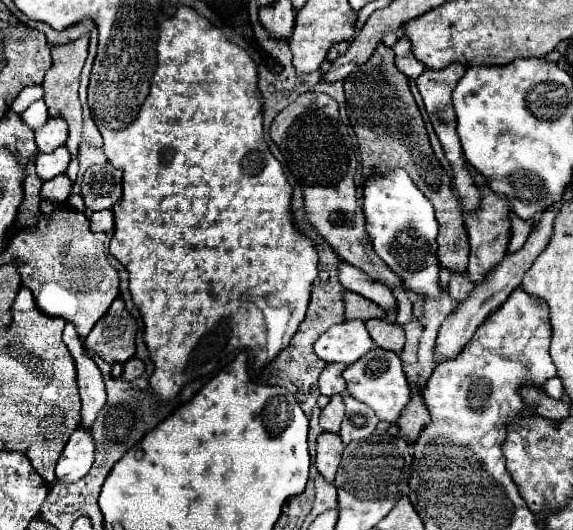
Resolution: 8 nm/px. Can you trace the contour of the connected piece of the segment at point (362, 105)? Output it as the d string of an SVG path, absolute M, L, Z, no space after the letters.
M380 45L368 63L360 65L356 71L350 73L350 77L344 79L344 91L346 91L348 119L354 127L360 145L364 177L370 177L372 173L392 171L398 167L406 169L412 181L436 209L436 219L440 223L440 233L438 233L440 265L448 271L464 273L468 267L468 253L470 253L464 213L460 209L460 201L452 185L448 187L448 183L452 183L450 177L434 157L434 151L426 135L424 119L410 93L408 77L400 73L398 67L394 65L394 51L386 45Z

